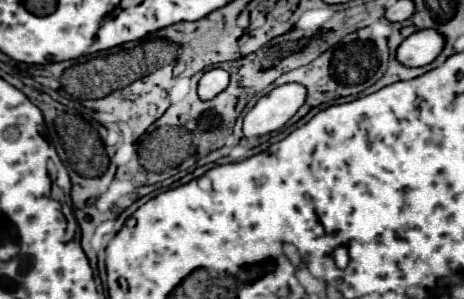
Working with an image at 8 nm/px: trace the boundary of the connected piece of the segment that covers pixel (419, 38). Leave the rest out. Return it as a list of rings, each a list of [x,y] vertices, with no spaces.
[[[415,31],[397,49],[397,59],[407,67],[421,67],[435,61],[443,51],[445,39],[439,31]]]

